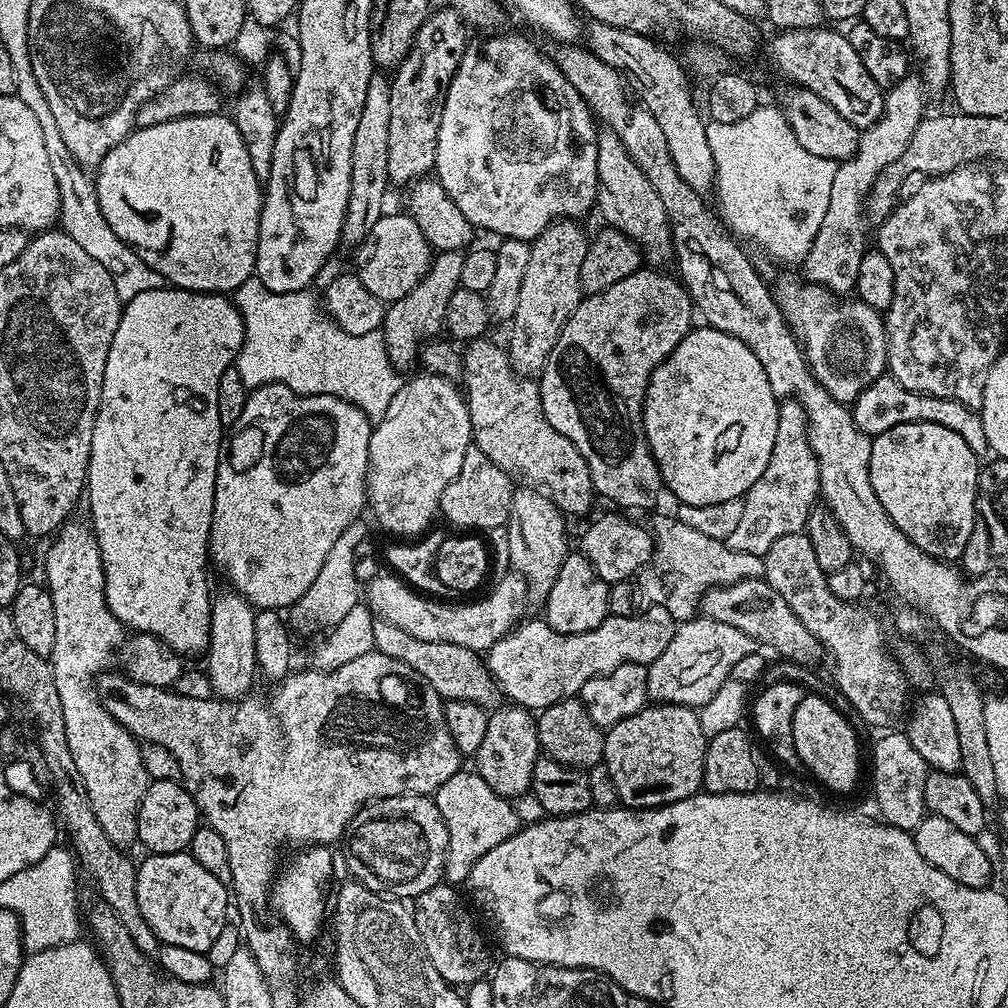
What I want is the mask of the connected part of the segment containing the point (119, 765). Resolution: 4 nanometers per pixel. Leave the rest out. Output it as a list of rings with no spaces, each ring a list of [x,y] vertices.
[[[65,523],[55,533],[51,541],[53,544],[49,546],[48,553],[44,556],[43,579],[54,602],[54,650],[50,663],[54,674],[54,686],[58,686],[58,698],[62,698],[66,742],[70,742],[70,754],[74,757],[74,766],[78,766],[78,774],[82,774],[82,782],[86,786],[94,818],[98,818],[102,831],[110,837],[110,842],[114,842],[114,846],[128,850],[131,849],[131,844],[137,843],[138,806],[146,794],[150,777],[146,774],[146,766],[142,766],[141,745],[132,733],[126,731],[114,718],[110,718],[108,711],[100,705],[94,687],[94,678],[113,667],[114,657],[126,639],[126,629],[118,618],[114,618],[106,602],[104,567],[96,535],[87,523],[72,523]]]

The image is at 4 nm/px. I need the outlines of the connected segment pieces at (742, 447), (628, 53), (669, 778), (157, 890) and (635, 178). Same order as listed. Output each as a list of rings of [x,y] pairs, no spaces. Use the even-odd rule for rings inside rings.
[[[693,327],[650,374],[644,399],[644,433],[663,487],[669,488],[680,504],[712,508],[718,502],[741,499],[762,478],[762,470],[770,462],[770,450],[774,450],[774,434],[778,434],[780,404],[770,390],[762,362],[754,358],[754,350],[729,332],[703,327]]]
[[[592,20],[589,25],[586,28],[587,47],[599,60],[623,76],[631,95],[635,99],[637,96],[640,99],[637,101],[652,115],[654,122],[658,122],[670,146],[670,158],[674,158],[674,167],[678,174],[682,174],[686,186],[701,194],[711,193],[716,183],[716,167],[714,156],[710,154],[708,124],[701,109],[696,109],[692,102],[688,80],[684,77],[685,65],[677,57],[676,61],[666,49],[659,48],[655,39],[634,34],[630,30],[606,26],[597,20]]]
[[[649,703],[638,714],[634,714],[630,718],[622,718],[622,722],[618,722],[612,728],[604,732],[604,759],[602,763],[609,768],[610,776],[614,780],[614,790],[617,791],[618,801],[626,808],[661,808],[667,804],[678,802],[682,798],[690,798],[701,791],[704,782],[704,759],[706,758],[706,746],[708,745],[708,737],[702,734],[702,726],[700,725],[700,713],[695,708],[687,708],[681,704],[658,704]]]
[[[187,851],[174,854],[148,854],[145,860],[139,861],[136,873],[138,874],[138,910],[142,910],[142,918],[154,930],[160,944],[183,946],[185,950],[198,950],[205,954],[214,943],[214,938],[226,927],[224,920],[230,916],[230,892],[214,874],[210,874]]]
[[[607,130],[597,131],[596,149],[598,150],[598,178],[600,187],[596,193],[598,212],[604,215],[603,223],[610,228],[627,234],[642,250],[642,256],[649,265],[664,266],[664,263],[673,259],[672,231],[670,222],[666,218],[666,206],[662,206],[662,198],[654,191],[654,186],[638,170],[637,164],[632,161],[622,140],[616,134]]]

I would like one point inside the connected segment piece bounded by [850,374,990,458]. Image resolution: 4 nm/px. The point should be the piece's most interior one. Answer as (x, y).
(884, 404)

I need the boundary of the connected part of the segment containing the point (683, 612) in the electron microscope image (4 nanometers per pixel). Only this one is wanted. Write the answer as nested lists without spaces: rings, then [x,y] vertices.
[[[671,515],[668,516],[660,516],[650,524],[650,531],[654,537],[652,559],[638,573],[639,595],[643,599],[645,596],[649,605],[664,608],[676,621],[683,622],[697,615],[698,601],[709,588],[715,588],[718,584],[759,580],[765,575],[765,557],[734,550],[725,541],[709,538],[707,534],[693,530],[690,526],[677,522]]]

